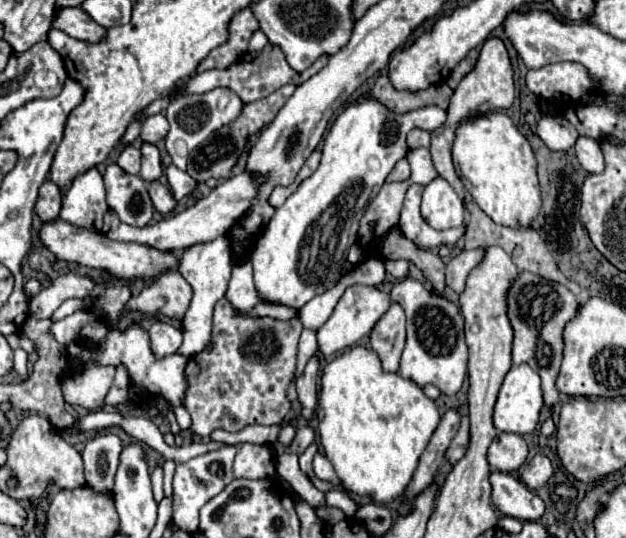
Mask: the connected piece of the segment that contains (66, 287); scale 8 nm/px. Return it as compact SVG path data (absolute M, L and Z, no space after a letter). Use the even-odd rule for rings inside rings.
M75 273L59 275L49 287L43 287L31 301L29 301L29 313L37 319L49 319L53 311L65 301L73 297L85 297L93 287L91 277L81 277Z

